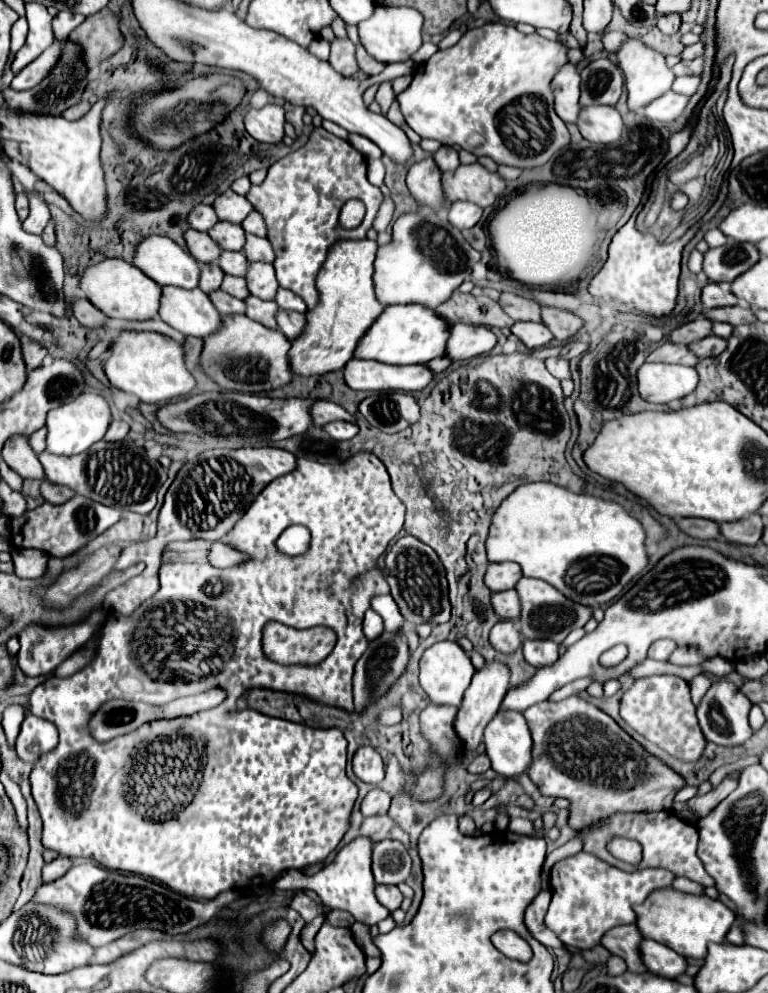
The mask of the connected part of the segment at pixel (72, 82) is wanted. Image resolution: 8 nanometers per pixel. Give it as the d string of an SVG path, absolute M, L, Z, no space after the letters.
M63 40L63 48L61 48L61 56L55 64L55 68L35 86L35 88L29 88L29 90L13 90L13 88L7 88L3 90L3 98L7 100L7 106L11 110L19 110L23 114L49 114L49 116L61 116L63 110L79 104L79 100L83 98L83 90L87 86L87 74L89 74L89 68L87 64L83 64L83 52L81 52L81 46L73 40Z

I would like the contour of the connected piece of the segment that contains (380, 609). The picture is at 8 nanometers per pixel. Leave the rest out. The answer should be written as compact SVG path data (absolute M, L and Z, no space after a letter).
M379 594L371 600L371 608L383 618L385 622L385 630L387 632L395 632L403 626L403 616L395 604L395 600L389 596L389 594Z

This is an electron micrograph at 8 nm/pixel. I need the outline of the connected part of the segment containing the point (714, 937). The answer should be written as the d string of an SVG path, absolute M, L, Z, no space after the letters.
M661 888L651 892L651 896L635 906L637 912L637 928L641 936L657 940L673 948L677 954L685 958L705 958L707 956L707 944L709 942L725 942L725 936L731 928L731 924L737 920L737 914L729 910L723 902L711 900L705 894L693 896L683 894L673 888Z

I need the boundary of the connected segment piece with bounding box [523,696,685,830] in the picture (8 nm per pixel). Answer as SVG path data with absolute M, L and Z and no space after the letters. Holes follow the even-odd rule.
M569 696L559 702L539 702L523 712L527 726L533 736L533 766L527 772L532 782L543 792L545 796L553 798L567 798L571 802L571 816L569 824L577 830L597 822L599 818L607 818L617 812L659 812L659 810L671 810L673 796L679 788L685 786L683 778L673 772L669 766L647 754L629 734L625 734L617 722L601 712L597 706L587 704L579 696ZM569 740L577 740L573 748L569 746Z

